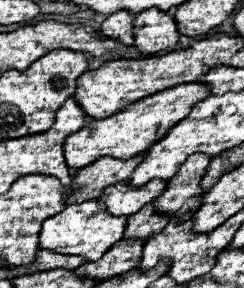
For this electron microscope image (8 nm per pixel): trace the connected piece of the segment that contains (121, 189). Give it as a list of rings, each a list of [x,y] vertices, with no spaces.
[[[151,180],[143,188],[131,188],[127,182],[123,182],[107,188],[97,202],[113,216],[129,216],[139,212],[151,200],[155,200],[163,190],[165,190],[163,180]]]

